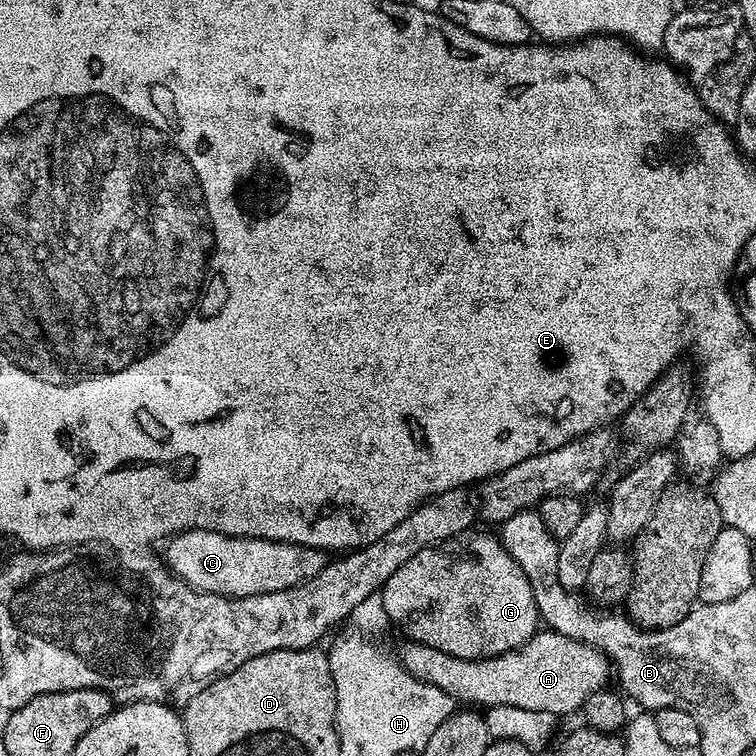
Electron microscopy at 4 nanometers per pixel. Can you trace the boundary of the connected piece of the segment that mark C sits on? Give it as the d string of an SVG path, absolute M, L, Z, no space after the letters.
M190 528L167 541L162 559L172 575L199 592L239 598L267 592L281 592L314 578L324 569L326 556L319 548L307 548L277 540L249 536L223 536L217 532Z

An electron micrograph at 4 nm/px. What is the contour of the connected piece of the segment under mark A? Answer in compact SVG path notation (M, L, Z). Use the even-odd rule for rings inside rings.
M540 630L537 631L535 636L531 636L525 644L518 646L514 650L510 650L506 654L501 656L491 656L490 658L482 658L480 660L467 660L466 658L454 658L454 654L449 652L443 652L438 650L434 646L426 646L425 644L418 644L415 642L404 642L401 646L400 652L398 651L398 659L400 665L405 668L410 674L414 674L416 678L421 680L423 684L429 684L430 686L438 686L438 690L442 690L446 694L450 694L453 701L460 702L462 700L463 705L466 706L480 706L476 704L484 704L485 709L490 709L496 706L516 706L521 707L525 710L540 710L549 711L550 714L556 716L557 718L563 718L567 712L579 713L584 707L586 698L590 698L590 694L594 694L598 690L602 690L609 683L608 676L610 680L610 661L603 652L599 652L596 648L591 648L588 644L583 644L581 640L575 640L574 638L566 638L562 634L551 630Z

